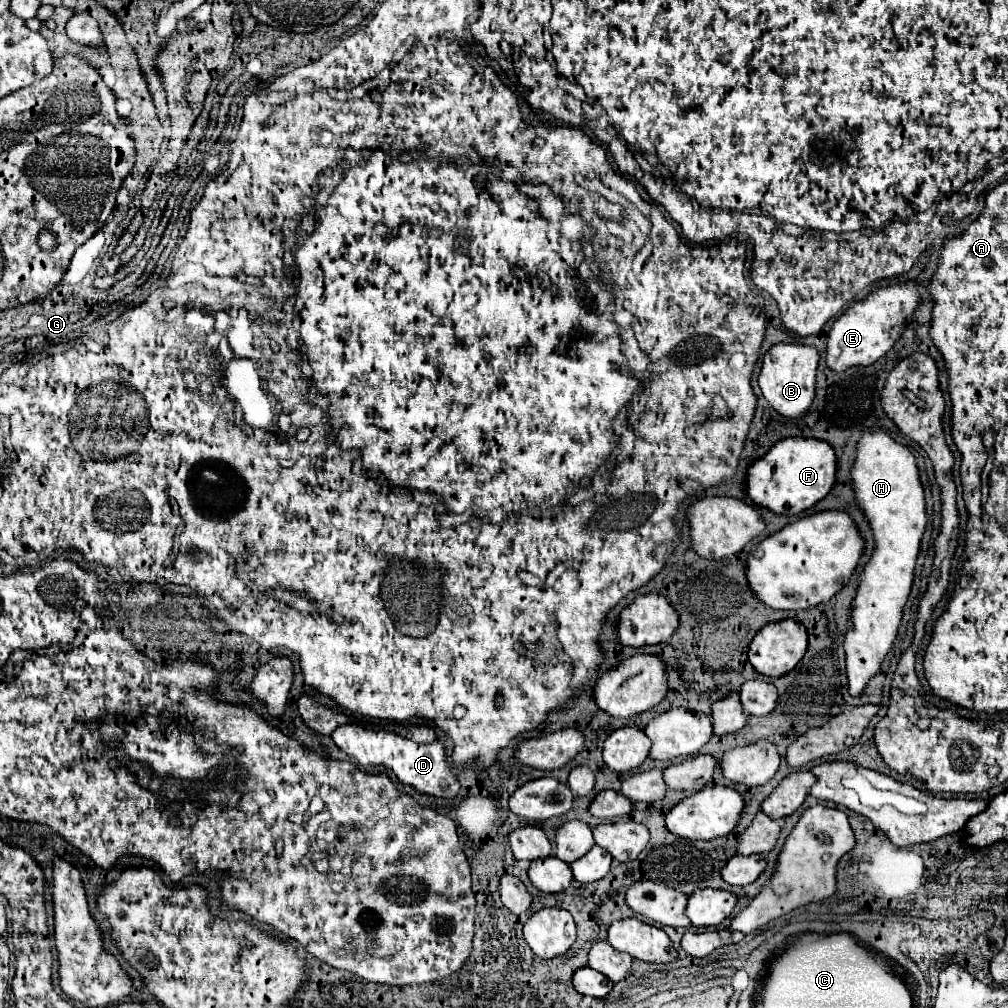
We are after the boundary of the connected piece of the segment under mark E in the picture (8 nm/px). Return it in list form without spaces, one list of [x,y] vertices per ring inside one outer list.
[[[916,282],[894,284],[878,288],[864,300],[850,306],[830,328],[826,344],[826,366],[834,372],[842,372],[852,366],[870,366],[880,360],[900,338],[900,328],[912,318],[918,308],[918,288]]]

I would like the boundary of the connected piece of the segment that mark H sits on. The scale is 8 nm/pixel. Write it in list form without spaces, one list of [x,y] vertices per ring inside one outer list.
[[[870,432],[858,440],[856,460],[850,468],[850,486],[858,508],[872,528],[876,544],[870,560],[862,568],[858,590],[852,600],[854,628],[844,634],[848,692],[860,696],[866,682],[880,670],[880,664],[898,634],[902,608],[914,580],[920,540],[926,530],[926,506],[912,452],[884,432]]]

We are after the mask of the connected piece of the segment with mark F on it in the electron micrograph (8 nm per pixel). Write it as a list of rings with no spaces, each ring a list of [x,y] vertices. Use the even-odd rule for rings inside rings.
[[[814,438],[778,440],[760,460],[754,460],[746,472],[746,498],[774,514],[800,514],[822,500],[836,482],[836,456],[828,442]]]

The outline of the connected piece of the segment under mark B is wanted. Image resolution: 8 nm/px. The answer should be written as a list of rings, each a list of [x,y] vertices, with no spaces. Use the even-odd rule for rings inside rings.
[[[774,344],[762,360],[762,372],[758,376],[760,390],[766,402],[784,418],[802,416],[814,400],[816,386],[816,368],[818,368],[818,350],[812,346],[800,344]]]

